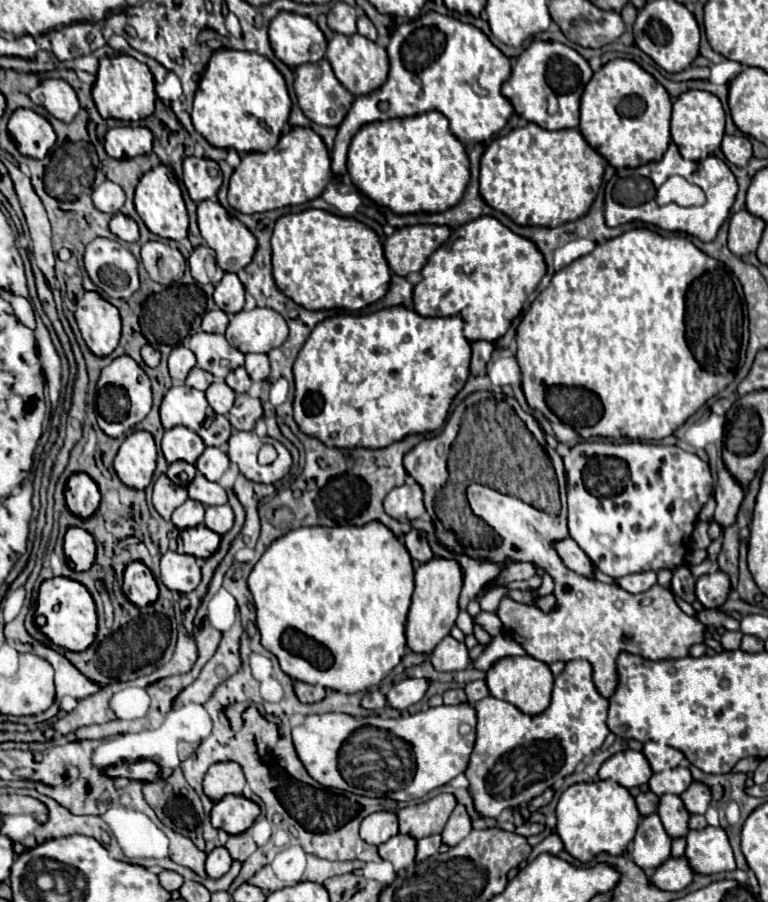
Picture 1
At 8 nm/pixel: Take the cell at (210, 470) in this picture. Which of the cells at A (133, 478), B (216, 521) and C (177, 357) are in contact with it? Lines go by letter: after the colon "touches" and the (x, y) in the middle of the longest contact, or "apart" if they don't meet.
A: apart
B: apart
C: apart

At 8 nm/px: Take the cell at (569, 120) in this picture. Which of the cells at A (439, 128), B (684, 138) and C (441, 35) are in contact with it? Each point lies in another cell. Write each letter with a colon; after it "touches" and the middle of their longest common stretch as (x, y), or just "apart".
A: apart
B: apart
C: touches (505, 96)

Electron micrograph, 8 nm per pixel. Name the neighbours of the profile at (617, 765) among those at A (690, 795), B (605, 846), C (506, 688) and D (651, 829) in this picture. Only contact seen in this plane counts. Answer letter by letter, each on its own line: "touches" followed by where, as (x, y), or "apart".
A: apart
B: touches (615, 781)
C: apart
D: apart

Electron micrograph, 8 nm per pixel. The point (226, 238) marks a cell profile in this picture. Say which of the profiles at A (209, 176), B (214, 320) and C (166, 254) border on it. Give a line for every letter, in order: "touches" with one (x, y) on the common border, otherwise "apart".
A: touches (206, 199)
B: apart
C: apart

